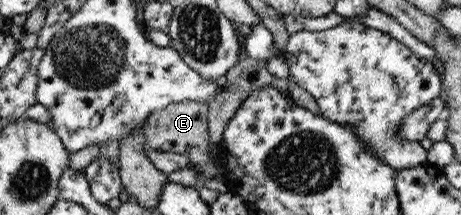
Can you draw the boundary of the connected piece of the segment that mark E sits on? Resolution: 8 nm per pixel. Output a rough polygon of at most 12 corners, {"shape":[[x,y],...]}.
{"shape":[[179,101],[150,114],[146,149],[213,161],[203,101]]}

